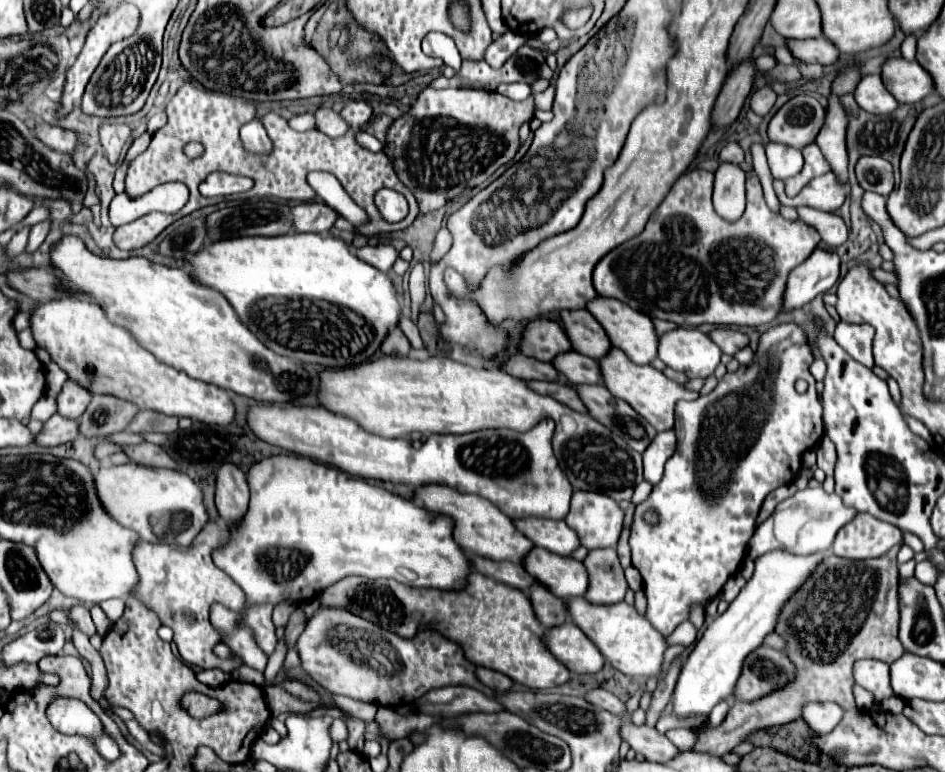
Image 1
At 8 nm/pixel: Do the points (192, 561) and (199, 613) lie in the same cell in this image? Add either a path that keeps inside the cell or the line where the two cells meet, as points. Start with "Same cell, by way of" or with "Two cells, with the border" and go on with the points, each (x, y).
Same cell, by way of (193, 597)

